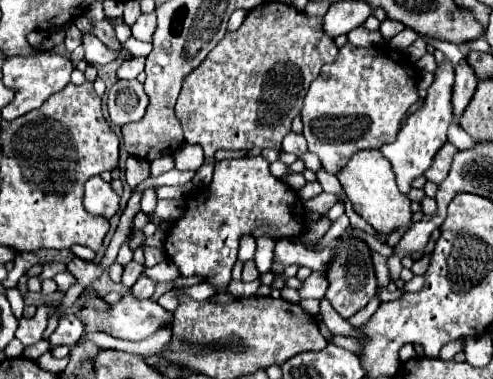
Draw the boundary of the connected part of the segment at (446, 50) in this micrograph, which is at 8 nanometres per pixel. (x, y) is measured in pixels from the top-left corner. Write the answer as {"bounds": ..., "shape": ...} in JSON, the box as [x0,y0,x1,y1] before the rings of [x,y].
{"bounds":[425,38,465,66],"shape":[[[425,38],[425,40],[427,40],[427,44],[431,44],[431,46],[435,46],[437,50],[441,50],[441,52],[451,60],[451,64],[453,64],[453,66],[459,66],[459,64],[461,64],[461,60],[465,58],[465,54],[461,52],[459,44],[451,44],[451,42],[435,40],[435,38]]]}

